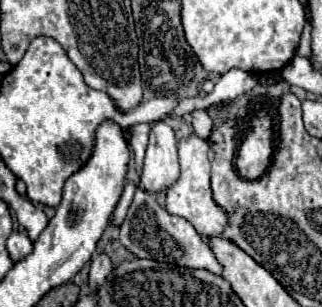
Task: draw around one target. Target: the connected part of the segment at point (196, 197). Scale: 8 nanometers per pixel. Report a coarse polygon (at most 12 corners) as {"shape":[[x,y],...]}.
{"shape":[[179,140],[181,176],[165,210],[219,236],[227,214],[213,202],[209,144]]}

